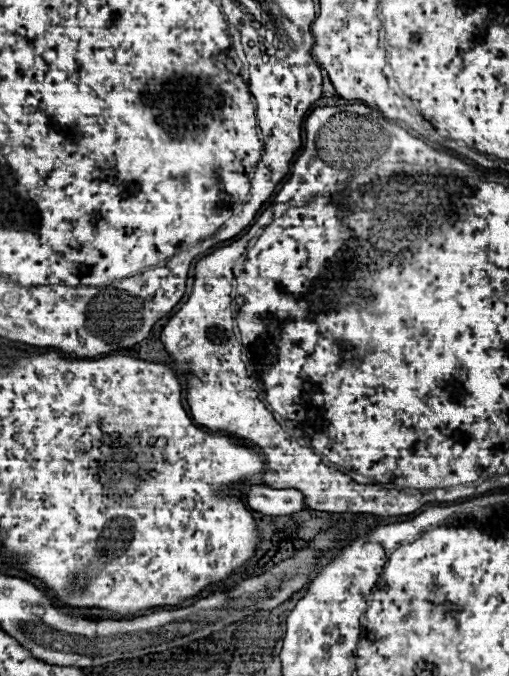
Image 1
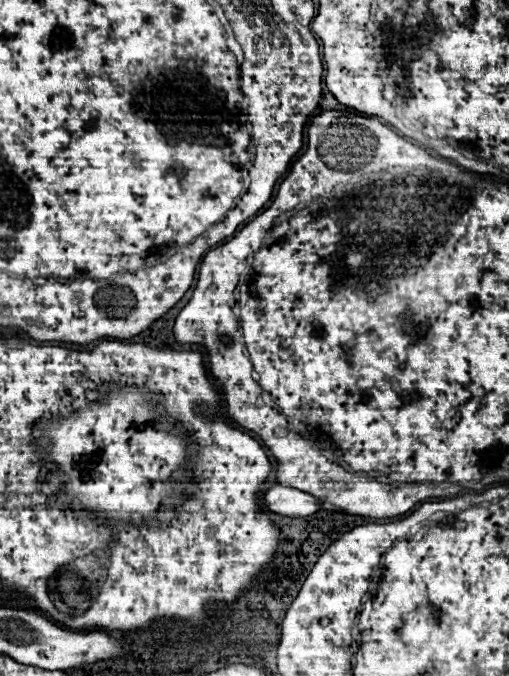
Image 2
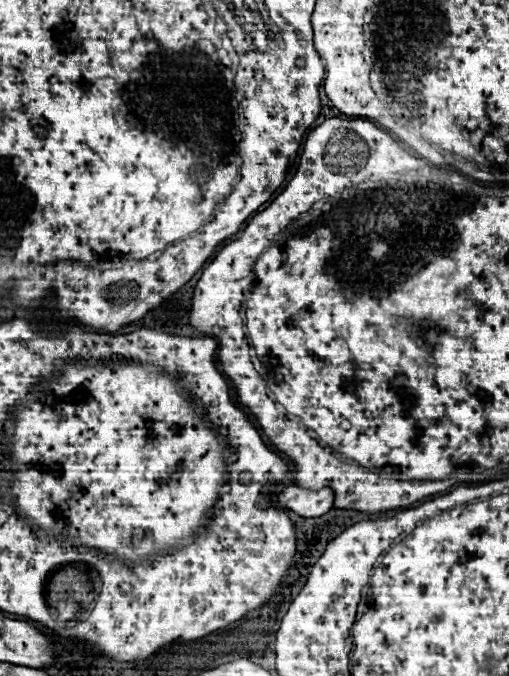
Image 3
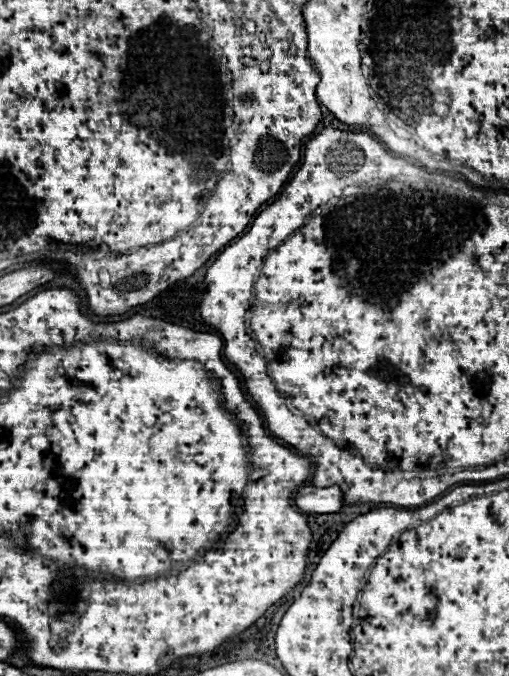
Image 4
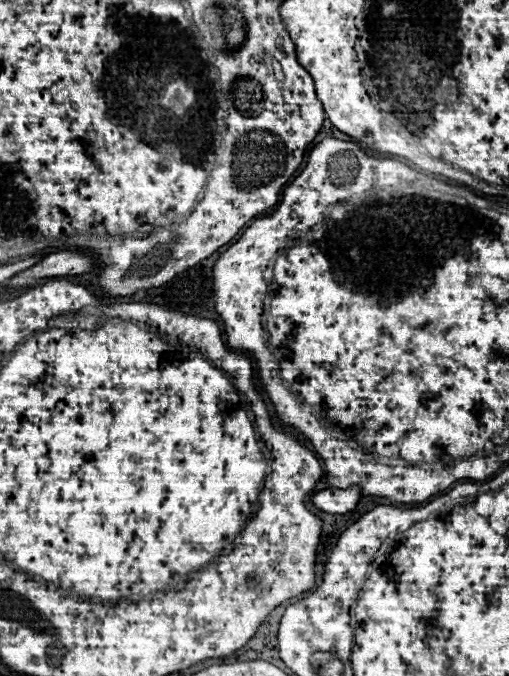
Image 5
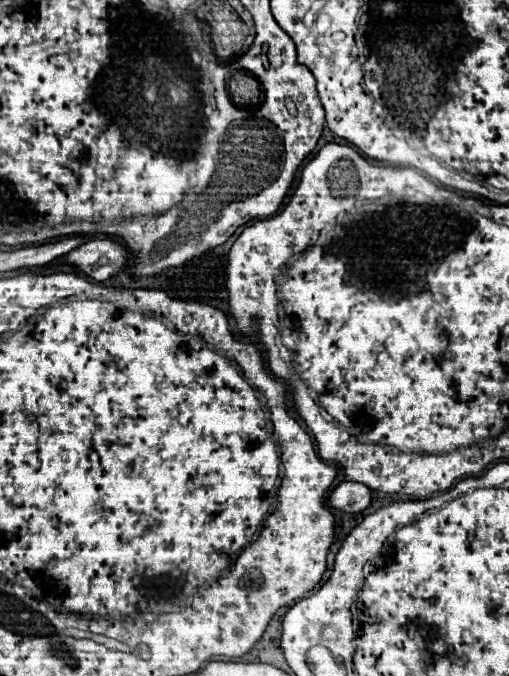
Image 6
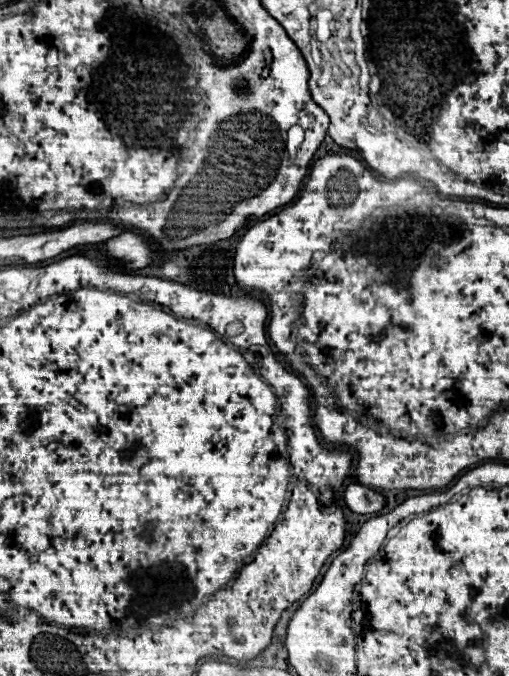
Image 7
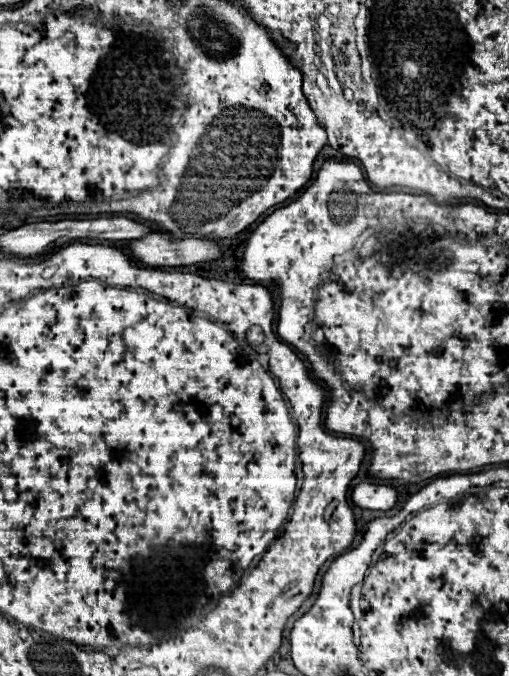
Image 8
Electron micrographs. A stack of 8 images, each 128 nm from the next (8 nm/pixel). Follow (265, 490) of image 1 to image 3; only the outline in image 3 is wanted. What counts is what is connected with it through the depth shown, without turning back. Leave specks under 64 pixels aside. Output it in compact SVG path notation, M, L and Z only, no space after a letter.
M288 486L278 494L278 506L288 508L304 518L316 518L332 510L334 492L330 488L322 488L318 492L302 490L298 486Z

